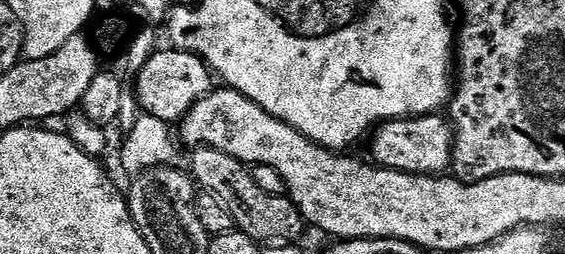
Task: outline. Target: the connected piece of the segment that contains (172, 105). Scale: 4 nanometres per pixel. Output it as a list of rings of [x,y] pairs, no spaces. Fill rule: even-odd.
[[[157,49],[145,61],[145,65],[134,76],[135,95],[138,106],[146,114],[160,118],[161,121],[175,125],[189,113],[189,109],[197,101],[201,101],[213,90],[213,72],[199,56],[188,51],[174,49]]]

